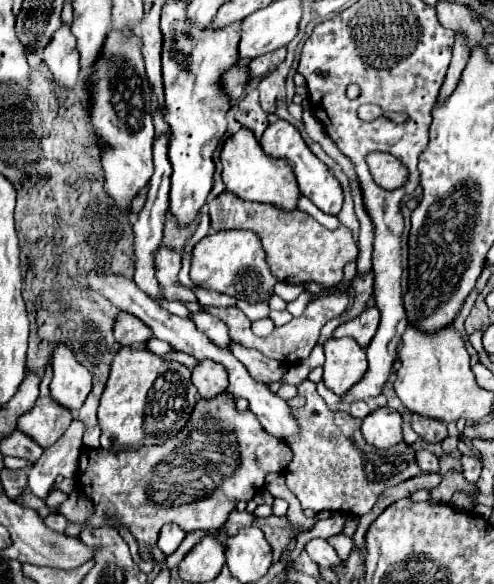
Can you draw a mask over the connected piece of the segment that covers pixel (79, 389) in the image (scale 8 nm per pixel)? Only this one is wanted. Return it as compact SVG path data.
M58 344L52 354L52 368L54 378L50 384L52 398L76 412L86 396L92 390L92 374L88 368L78 364L72 348L68 344Z

